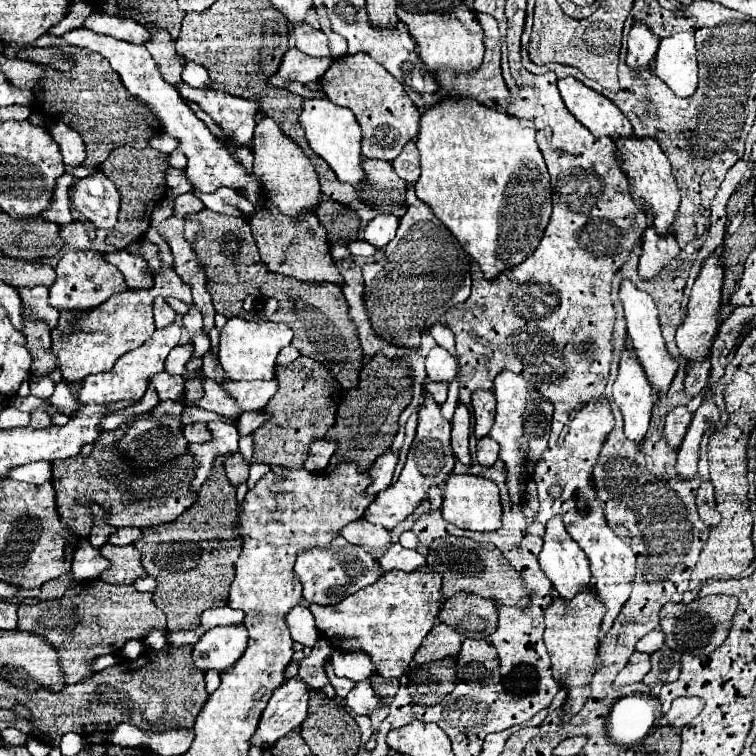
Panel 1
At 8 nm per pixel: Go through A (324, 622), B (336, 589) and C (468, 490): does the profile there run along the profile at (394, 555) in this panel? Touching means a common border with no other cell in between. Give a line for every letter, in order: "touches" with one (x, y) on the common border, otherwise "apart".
A: touches (405, 571)
B: touches (380, 566)
C: apart

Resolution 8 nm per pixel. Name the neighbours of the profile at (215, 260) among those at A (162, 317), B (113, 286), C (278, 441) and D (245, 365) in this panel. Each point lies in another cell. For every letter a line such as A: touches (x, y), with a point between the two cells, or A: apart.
A: apart
B: apart
C: touches (327, 369)
D: touches (266, 320)

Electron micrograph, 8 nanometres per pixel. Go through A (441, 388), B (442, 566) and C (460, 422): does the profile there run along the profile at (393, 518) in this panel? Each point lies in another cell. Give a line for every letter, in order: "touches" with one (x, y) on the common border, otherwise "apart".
A: touches (433, 399)
B: apart
C: touches (451, 444)

